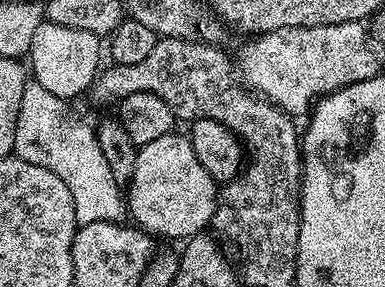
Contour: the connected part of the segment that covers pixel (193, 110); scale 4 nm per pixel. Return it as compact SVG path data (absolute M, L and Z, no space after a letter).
M159 37L158 43L144 60L139 60L136 64L107 65L107 70L105 67L90 86L88 97L106 106L109 102L111 104L121 102L124 96L136 96L136 92L152 92L152 96L160 96L160 100L164 100L164 104L172 108L175 119L211 118L224 124L233 134L237 134L238 141L242 143L248 155L248 161L238 177L219 189L218 207L214 209L212 230L229 247L232 254L234 249L233 257L236 259L237 269L241 271L246 267L246 258L250 258L246 250L250 250L250 246L258 246L258 250L262 250L262 222L266 222L266 230L274 230L274 226L286 226L286 222L290 222L290 206L300 206L302 184L300 130L299 127L294 127L295 119L286 111L281 110L279 106L273 106L265 98L240 85L232 69L231 59L230 62L226 59L224 51L217 50L214 46L205 46L198 41Z

